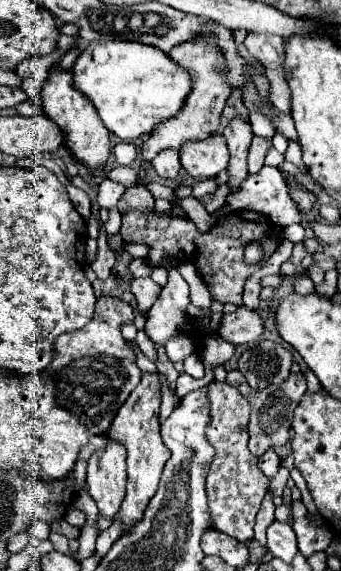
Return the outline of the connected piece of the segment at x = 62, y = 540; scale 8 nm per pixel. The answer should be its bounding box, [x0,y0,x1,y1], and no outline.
[48,533,76,555]

